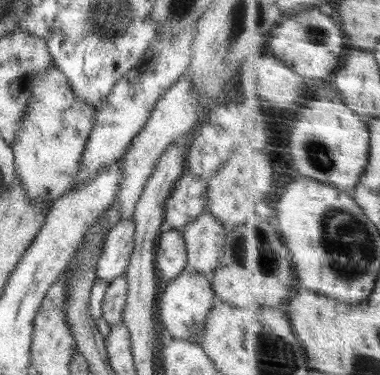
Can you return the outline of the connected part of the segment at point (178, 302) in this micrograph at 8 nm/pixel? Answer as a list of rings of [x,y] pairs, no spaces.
[[[189,267],[184,269],[176,278],[166,284],[164,295],[158,298],[157,310],[160,322],[164,324],[164,331],[178,340],[199,343],[204,336],[204,325],[212,305],[216,301],[215,291],[209,278]]]

